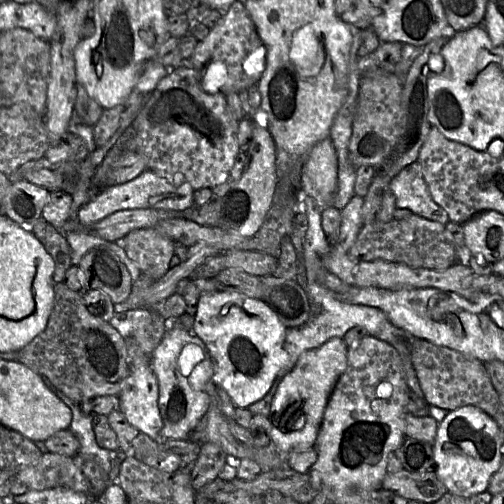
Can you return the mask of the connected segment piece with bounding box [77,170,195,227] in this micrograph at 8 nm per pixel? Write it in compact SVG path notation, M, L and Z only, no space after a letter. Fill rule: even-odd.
M145 170L128 182L107 188L82 206L77 213L77 221L81 226L89 227L115 212L142 208L182 212L195 205L193 191L189 184L175 187L155 172Z

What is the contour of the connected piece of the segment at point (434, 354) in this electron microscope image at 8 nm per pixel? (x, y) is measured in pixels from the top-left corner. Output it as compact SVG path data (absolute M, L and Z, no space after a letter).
M411 339L411 362L429 405L448 411L475 406L491 417L496 414L499 398L484 363L446 346Z

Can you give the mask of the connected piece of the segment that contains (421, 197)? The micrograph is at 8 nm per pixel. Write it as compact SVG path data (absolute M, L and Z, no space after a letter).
M418 161L404 167L390 184L396 198L396 208L409 209L443 225L450 221L448 213L432 198Z

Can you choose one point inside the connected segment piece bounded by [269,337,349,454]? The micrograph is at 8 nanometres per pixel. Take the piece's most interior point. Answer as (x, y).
(296, 413)

